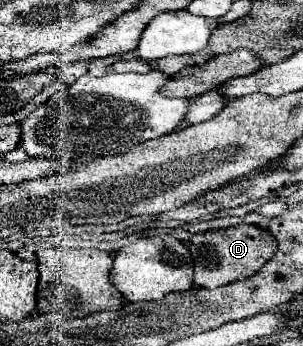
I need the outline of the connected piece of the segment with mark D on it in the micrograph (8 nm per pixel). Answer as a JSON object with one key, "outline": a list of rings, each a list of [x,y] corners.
{"outline":[[[237,225],[237,227],[217,229],[217,231],[195,233],[187,241],[187,247],[195,263],[195,285],[213,289],[219,285],[233,283],[235,279],[249,277],[251,273],[261,269],[277,251],[277,241],[267,229],[255,225]]]}

